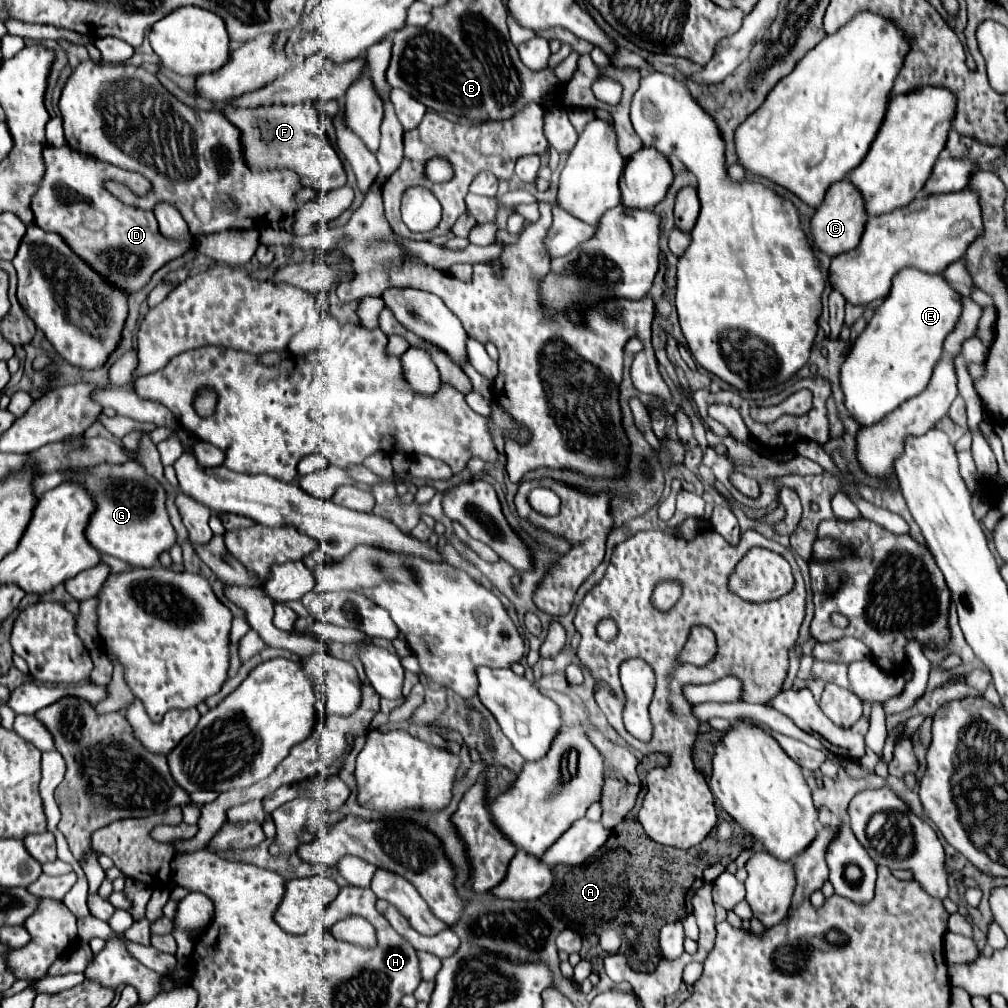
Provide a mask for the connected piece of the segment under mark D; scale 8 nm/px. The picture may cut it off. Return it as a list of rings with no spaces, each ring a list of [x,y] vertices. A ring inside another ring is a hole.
[[[47,145],[43,149],[43,163],[43,179],[31,197],[35,225],[65,239],[73,253],[103,275],[109,285],[133,295],[149,283],[155,271],[193,247],[191,241],[169,241],[167,237],[161,237],[153,211],[127,207],[103,189],[105,177],[121,177],[121,181],[137,195],[145,195],[149,191],[149,181],[143,175],[97,161],[95,157],[85,157],[85,153],[69,149],[69,145]]]

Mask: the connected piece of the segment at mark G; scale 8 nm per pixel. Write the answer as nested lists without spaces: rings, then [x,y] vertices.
[[[135,461],[125,465],[103,463],[93,469],[75,469],[75,473],[79,473],[79,483],[97,503],[85,535],[99,553],[113,555],[133,567],[151,567],[159,561],[163,551],[169,551],[177,543],[175,529],[165,509],[167,493],[141,465]]]

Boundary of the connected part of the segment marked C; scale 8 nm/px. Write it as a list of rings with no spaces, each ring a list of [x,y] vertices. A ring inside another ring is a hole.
[[[843,179],[829,187],[825,201],[815,211],[811,219],[811,235],[823,253],[835,257],[835,253],[845,253],[853,249],[857,241],[861,241],[861,229],[865,227],[865,217],[867,217],[867,209],[859,189],[855,189],[855,185],[849,179]]]

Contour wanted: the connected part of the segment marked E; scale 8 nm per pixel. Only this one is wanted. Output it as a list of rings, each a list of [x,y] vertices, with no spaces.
[[[901,269],[893,279],[891,293],[857,337],[841,367],[841,389],[849,413],[861,425],[873,425],[909,397],[921,393],[941,357],[943,341],[955,329],[959,315],[961,295],[941,273],[931,275],[919,269]]]

